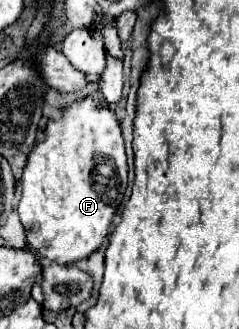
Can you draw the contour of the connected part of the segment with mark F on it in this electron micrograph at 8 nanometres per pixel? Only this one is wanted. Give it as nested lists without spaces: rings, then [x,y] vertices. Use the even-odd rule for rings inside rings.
[[[102,93],[88,95],[80,101],[70,103],[62,109],[60,119],[48,119],[44,127],[44,141],[38,141],[26,161],[26,167],[20,177],[22,197],[18,203],[18,215],[26,231],[26,243],[38,255],[58,261],[72,263],[78,259],[86,259],[92,251],[96,251],[106,233],[114,215],[114,207],[122,203],[126,191],[126,153],[124,139],[116,113],[104,103]],[[98,163],[98,177],[90,177],[94,165]]]

